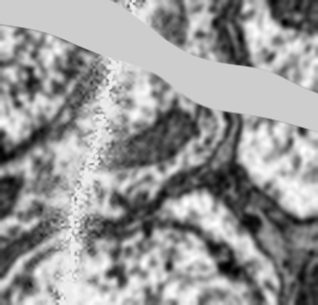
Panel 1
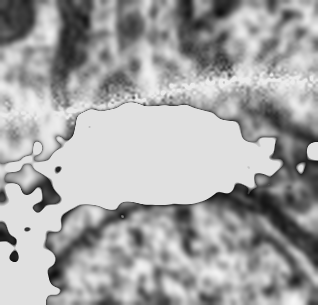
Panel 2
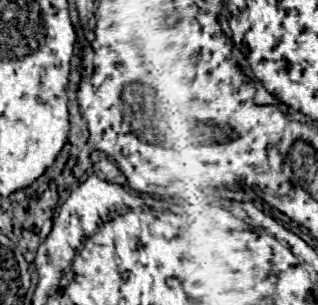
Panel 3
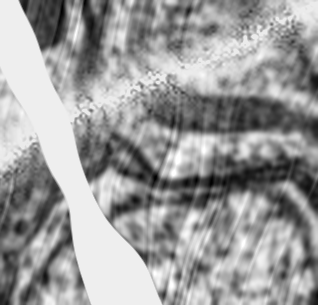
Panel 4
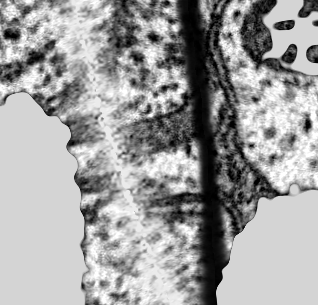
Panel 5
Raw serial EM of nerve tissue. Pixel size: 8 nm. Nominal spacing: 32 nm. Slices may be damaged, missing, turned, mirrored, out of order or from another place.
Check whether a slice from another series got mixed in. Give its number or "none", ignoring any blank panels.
none

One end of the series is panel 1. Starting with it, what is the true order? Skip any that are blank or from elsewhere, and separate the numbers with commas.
1, 2, 3, 4, 5

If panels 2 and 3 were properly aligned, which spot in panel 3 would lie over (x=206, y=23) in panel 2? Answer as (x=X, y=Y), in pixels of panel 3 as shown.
(x=237, y=16)

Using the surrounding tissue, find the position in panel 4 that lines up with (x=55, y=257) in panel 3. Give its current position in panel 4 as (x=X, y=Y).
(x=34, y=258)

